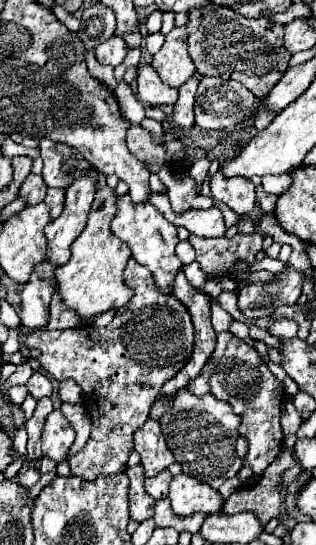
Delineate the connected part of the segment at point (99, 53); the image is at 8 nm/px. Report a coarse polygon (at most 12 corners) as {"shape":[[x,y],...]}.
{"shape":[[109,38],[97,46],[95,58],[113,66],[127,54],[123,38]]}

